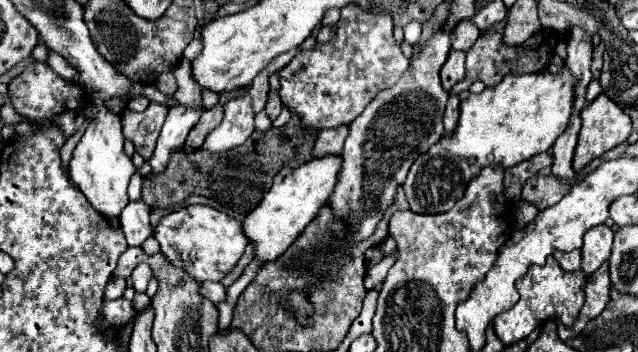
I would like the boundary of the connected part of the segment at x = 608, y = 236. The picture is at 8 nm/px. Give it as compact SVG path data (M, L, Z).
M606 225L592 227L584 235L584 245L582 245L582 271L586 275L592 275L604 261L610 257L610 247L612 247L612 229Z

